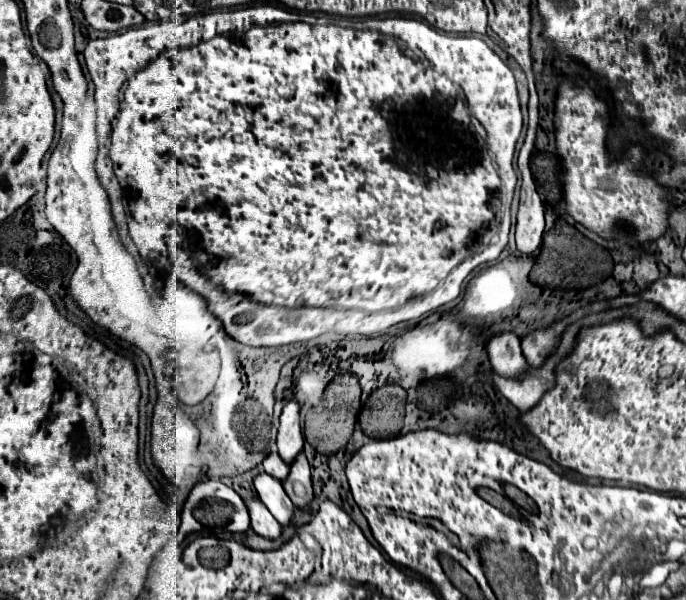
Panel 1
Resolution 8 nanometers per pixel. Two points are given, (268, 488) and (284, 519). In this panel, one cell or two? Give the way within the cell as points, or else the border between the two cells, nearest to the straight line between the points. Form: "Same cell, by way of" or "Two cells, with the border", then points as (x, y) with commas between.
Same cell, by way of (277, 504)

